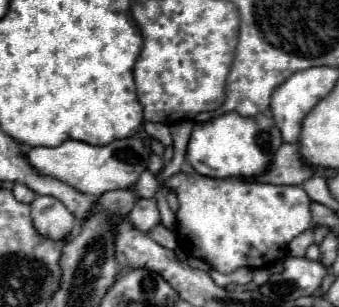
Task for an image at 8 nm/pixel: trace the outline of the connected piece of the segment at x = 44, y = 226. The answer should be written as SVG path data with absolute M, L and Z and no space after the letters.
M47 195L35 197L31 217L35 231L51 241L65 241L77 223L77 217L59 199Z

